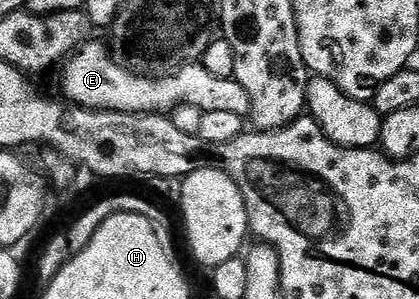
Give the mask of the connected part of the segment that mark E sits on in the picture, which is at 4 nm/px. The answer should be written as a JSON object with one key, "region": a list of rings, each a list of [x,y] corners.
{"region":[[[96,39],[81,46],[64,62],[65,74],[61,77],[61,89],[66,102],[80,105],[82,109],[110,109],[120,113],[161,113],[172,111],[179,105],[194,105],[201,113],[227,111],[245,117],[249,112],[249,96],[239,82],[232,77],[219,79],[211,75],[204,64],[184,65],[174,73],[160,79],[136,75],[117,64],[110,46]]]}

